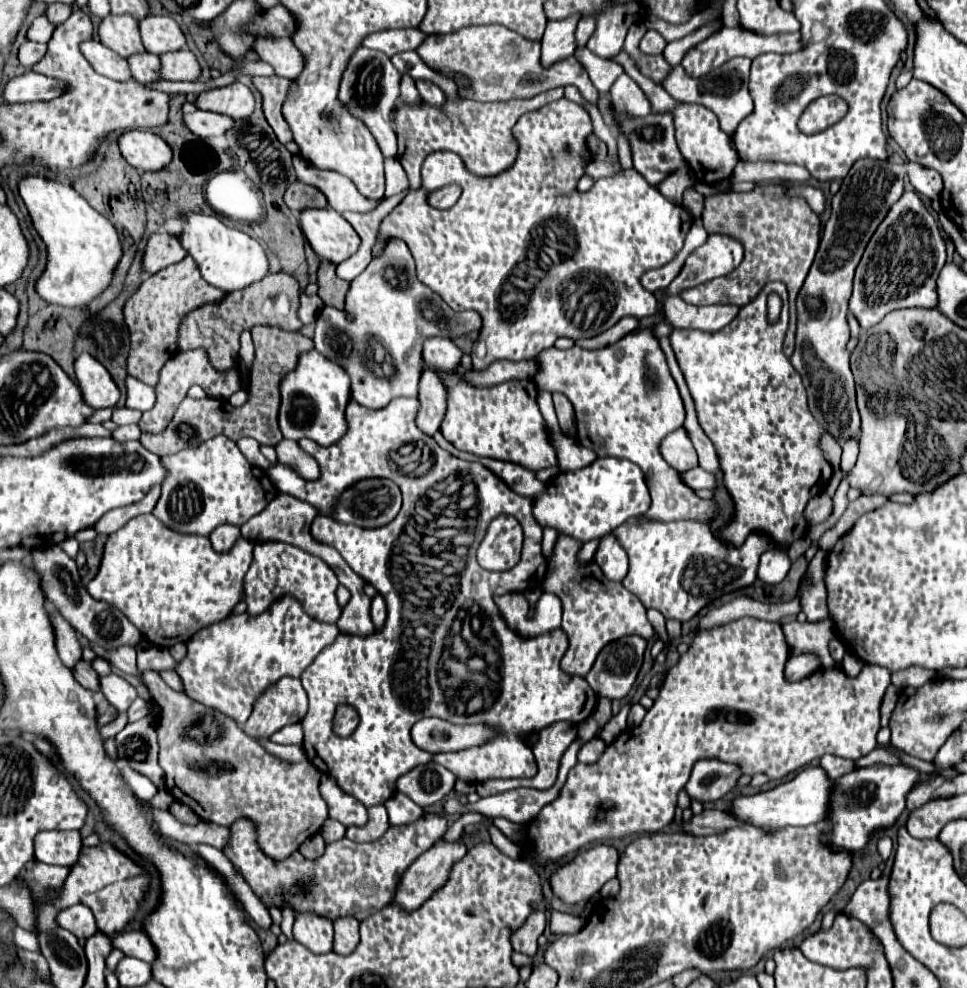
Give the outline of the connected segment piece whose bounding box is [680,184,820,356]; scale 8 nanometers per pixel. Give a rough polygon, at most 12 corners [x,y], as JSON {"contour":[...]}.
{"contour":[[784,184],[704,200],[708,234],[744,246],[734,272],[680,292],[694,306],[788,288],[796,294],[820,244],[820,218]]}

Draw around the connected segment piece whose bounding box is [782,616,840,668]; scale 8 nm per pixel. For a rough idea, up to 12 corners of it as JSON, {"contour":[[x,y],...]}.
{"contour":[[834,622],[782,624],[790,654],[814,654],[820,668],[840,668],[828,652]]}

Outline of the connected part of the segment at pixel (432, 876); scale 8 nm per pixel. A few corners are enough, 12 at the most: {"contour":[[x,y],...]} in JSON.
{"contour":[[438,840],[406,868],[392,902],[416,910],[448,880],[466,846]]}

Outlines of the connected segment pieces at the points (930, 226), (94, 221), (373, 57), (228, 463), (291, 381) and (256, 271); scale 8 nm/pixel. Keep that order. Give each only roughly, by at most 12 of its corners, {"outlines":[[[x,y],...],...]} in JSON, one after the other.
{"outlines":[[[902,194],[854,274],[848,310],[868,330],[934,308],[942,230]],[[18,180],[46,244],[36,292],[84,308],[122,258],[112,222],[70,184]],[[358,46],[338,100],[370,128],[384,158],[396,156],[390,114],[400,72]],[[234,440],[164,456],[152,514],[182,534],[242,526],[278,494]],[[316,350],[280,384],[284,438],[334,444],[350,378]],[[184,214],[178,234],[222,292],[268,274],[260,242],[216,216]]]}

